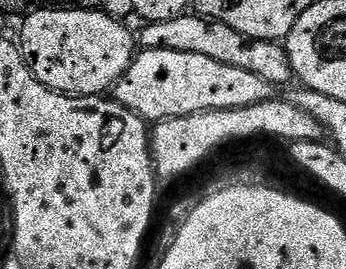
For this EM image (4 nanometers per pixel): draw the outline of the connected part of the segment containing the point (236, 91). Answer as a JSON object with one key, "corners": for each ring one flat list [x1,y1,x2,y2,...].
{"corners":[[170,49,141,50,114,88,117,103,153,124,161,123,163,119,197,115,203,111,249,107,269,97,270,84,255,73,234,69,234,65,222,65,222,61,202,57,202,53,178,53]]}

